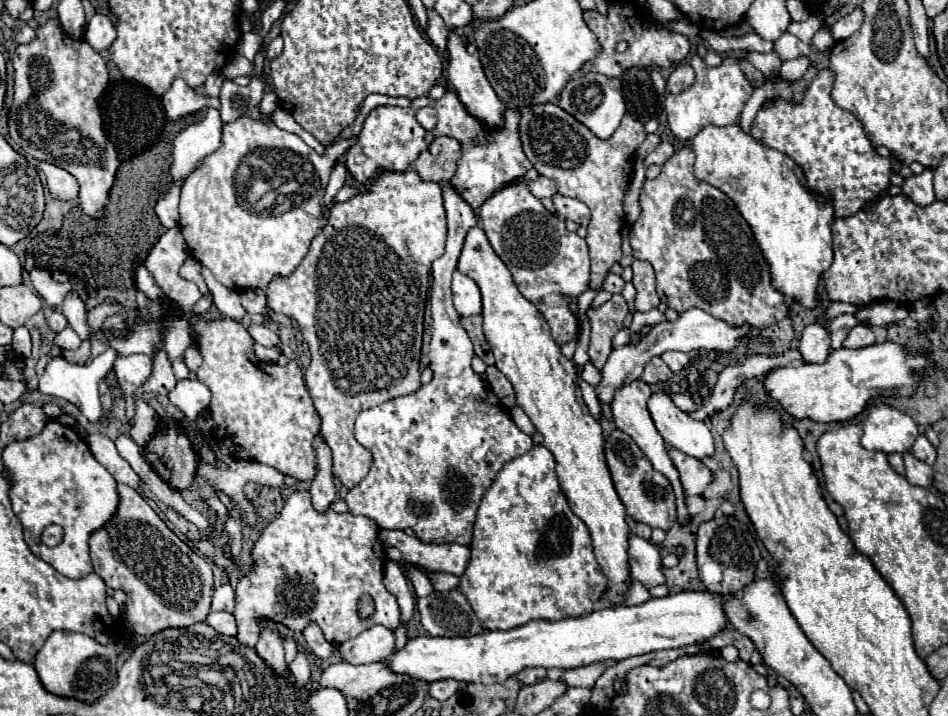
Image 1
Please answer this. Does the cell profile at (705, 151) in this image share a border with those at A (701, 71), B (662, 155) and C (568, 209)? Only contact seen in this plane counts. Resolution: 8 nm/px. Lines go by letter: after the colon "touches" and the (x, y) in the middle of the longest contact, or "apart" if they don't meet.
A: touches (713, 125)
B: apart
C: apart

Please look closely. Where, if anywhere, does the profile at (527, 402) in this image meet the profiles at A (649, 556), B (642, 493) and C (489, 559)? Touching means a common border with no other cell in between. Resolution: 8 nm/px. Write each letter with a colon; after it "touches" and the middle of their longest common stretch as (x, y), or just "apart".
A: touches (628, 558)
B: touches (613, 482)
C: touches (579, 519)

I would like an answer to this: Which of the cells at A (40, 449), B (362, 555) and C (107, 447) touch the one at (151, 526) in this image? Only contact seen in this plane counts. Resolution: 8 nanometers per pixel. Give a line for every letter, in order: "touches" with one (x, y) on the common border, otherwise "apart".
A: touches (101, 527)
B: touches (211, 599)
C: touches (128, 486)

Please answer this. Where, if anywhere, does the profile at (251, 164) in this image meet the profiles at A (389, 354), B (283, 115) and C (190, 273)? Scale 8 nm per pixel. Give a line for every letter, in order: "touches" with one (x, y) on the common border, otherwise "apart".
A: touches (303, 256)
B: touches (299, 137)
C: touches (197, 259)

